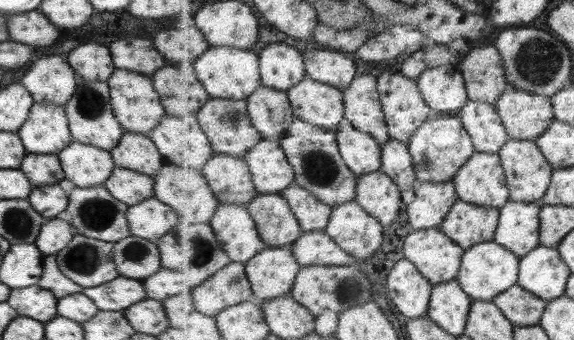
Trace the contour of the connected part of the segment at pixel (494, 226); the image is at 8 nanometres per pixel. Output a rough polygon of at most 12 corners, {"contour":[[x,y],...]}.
{"contour":[[459,199],[439,228],[467,250],[494,240],[500,210]]}

